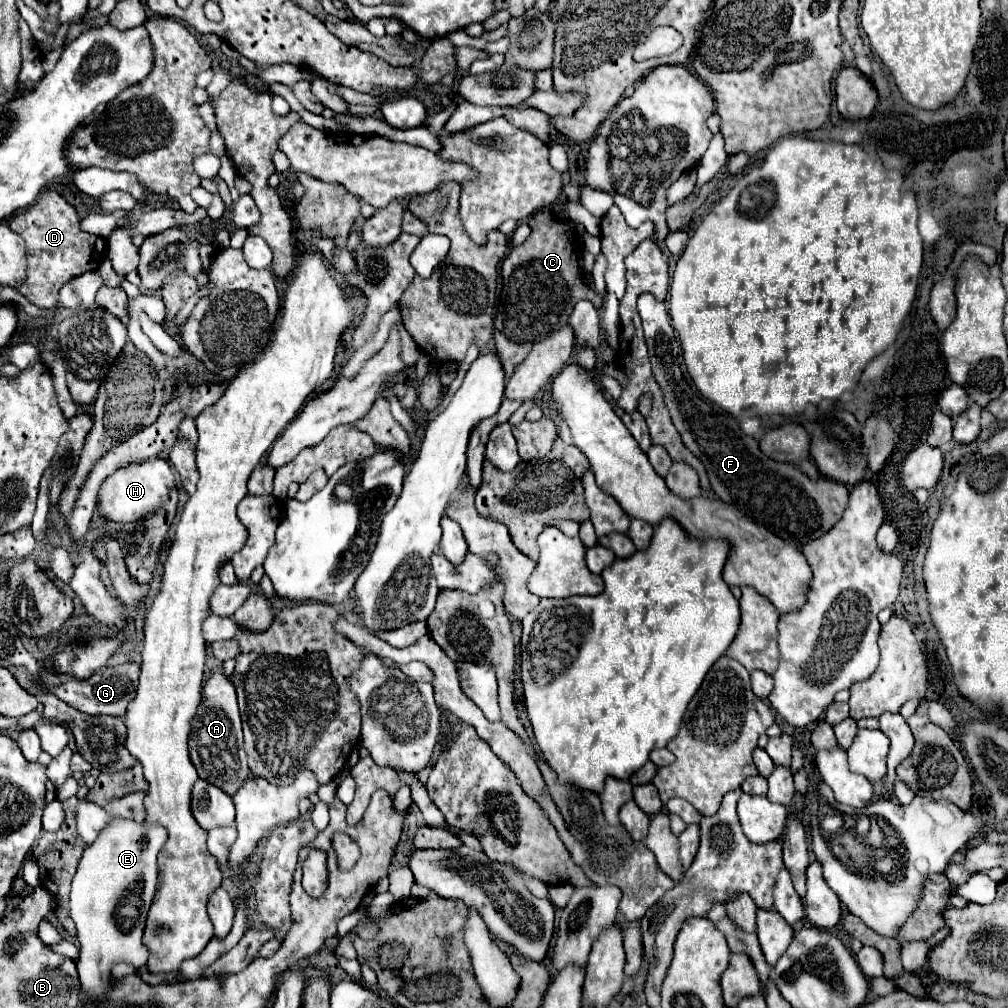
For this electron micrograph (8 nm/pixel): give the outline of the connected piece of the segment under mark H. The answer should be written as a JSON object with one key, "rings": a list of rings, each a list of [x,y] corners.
{"rings":[[[151,458],[141,464],[129,464],[103,480],[97,494],[97,512],[105,522],[131,524],[145,518],[149,512],[157,512],[173,488],[175,476],[171,472],[171,466],[163,458]]]}

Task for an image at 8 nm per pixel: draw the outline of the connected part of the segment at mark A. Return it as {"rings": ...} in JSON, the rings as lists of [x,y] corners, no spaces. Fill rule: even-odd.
{"rings":[[[213,674],[203,686],[203,700],[199,704],[197,716],[193,718],[189,736],[189,752],[199,778],[221,788],[229,796],[235,796],[237,788],[241,788],[241,784],[249,778],[237,696],[231,680],[225,674]]]}

